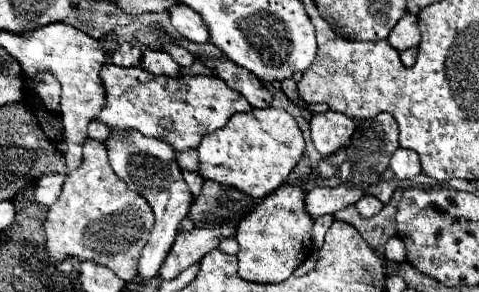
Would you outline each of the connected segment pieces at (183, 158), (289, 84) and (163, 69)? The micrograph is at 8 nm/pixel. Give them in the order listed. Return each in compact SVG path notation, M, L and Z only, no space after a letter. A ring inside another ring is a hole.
M180 151L180 153L176 153L176 161L178 161L180 169L198 171L198 155L196 155L196 151Z
M284 79L284 81L282 81L282 91L284 91L284 95L286 95L294 105L300 103L300 95L298 95L296 81L294 81L294 79Z
M144 51L142 53L142 63L140 63L142 69L150 71L150 73L156 73L156 75L170 75L170 77L176 77L180 73L180 65L176 61L172 61L172 57L168 53L162 53L162 51Z

